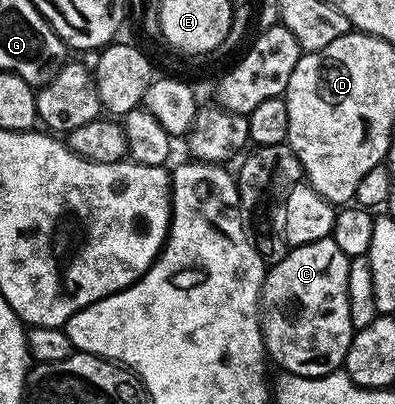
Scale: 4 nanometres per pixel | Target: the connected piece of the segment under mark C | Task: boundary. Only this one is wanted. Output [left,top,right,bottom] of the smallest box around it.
[261,236,354,378]

